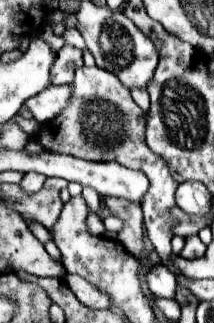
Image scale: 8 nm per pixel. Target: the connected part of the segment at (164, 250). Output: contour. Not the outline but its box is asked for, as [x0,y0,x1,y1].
[36,66,180,274]

